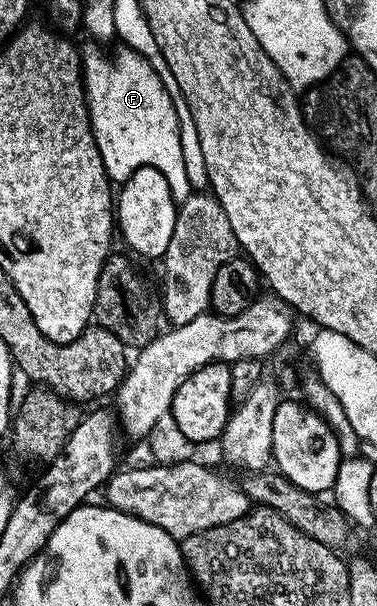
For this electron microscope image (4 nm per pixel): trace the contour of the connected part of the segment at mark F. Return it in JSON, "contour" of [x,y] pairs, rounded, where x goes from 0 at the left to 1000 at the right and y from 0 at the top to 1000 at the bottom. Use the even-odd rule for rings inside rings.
{"contour":[[[332,76],[316,81],[294,99],[260,86],[239,86],[225,87],[218,102],[239,213],[249,216],[281,284],[294,299],[326,300],[374,276],[411,276],[446,297],[462,328],[496,330],[509,312],[499,287],[488,287],[488,248],[477,241],[464,160],[390,94]]]}

